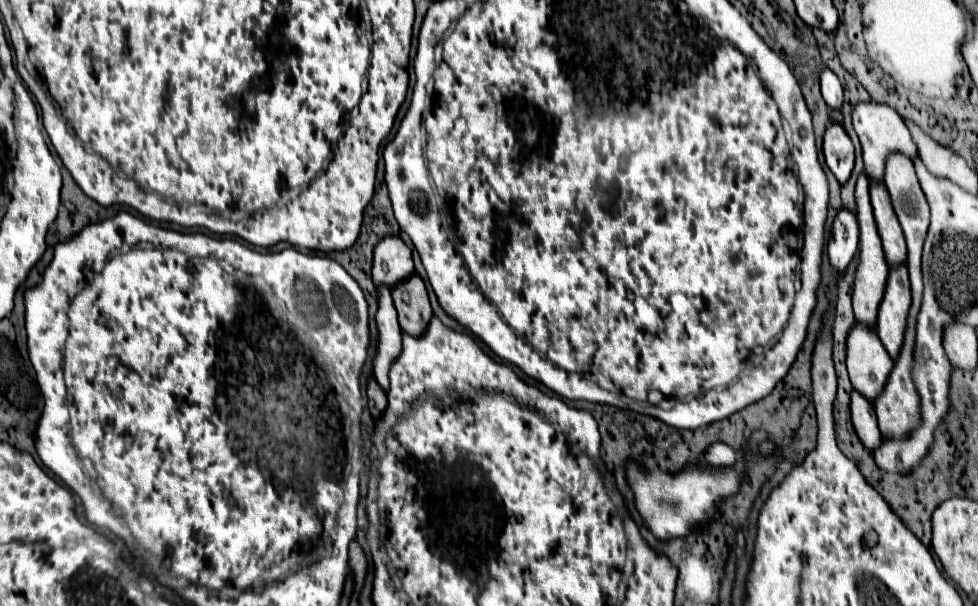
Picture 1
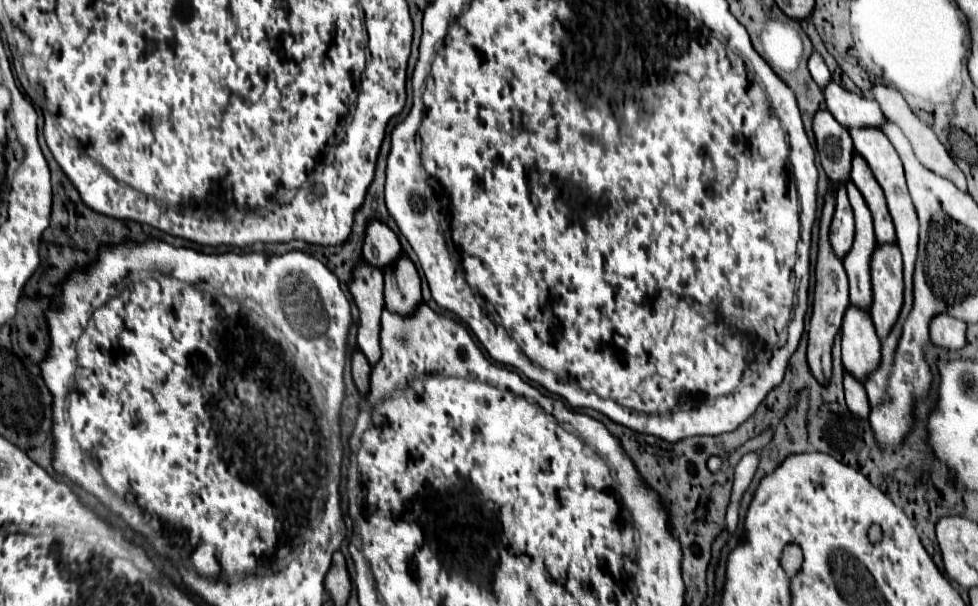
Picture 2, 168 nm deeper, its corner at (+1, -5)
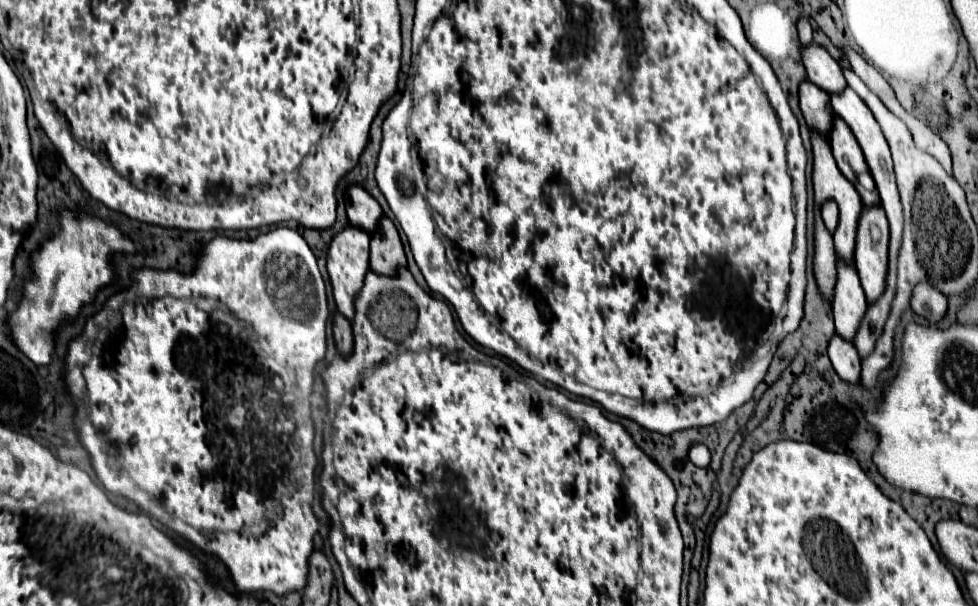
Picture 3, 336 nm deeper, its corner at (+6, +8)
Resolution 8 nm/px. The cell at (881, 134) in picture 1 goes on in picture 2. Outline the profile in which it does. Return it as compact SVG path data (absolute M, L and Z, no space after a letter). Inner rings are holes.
M834 79L826 85L824 97L828 111L842 127L882 127L884 115L874 99L854 95Z

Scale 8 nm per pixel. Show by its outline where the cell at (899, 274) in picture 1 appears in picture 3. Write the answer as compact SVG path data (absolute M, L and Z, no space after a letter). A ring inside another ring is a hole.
M881 206L863 208L859 218L859 232L857 232L857 246L855 246L855 268L865 290L867 302L877 302L885 292L887 280L887 264L889 264L889 220Z

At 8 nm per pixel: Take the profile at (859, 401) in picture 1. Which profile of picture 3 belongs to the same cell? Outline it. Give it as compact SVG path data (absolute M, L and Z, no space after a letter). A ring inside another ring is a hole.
M837 334L829 342L829 358L833 362L835 372L841 376L841 380L849 384L859 384L861 378L861 360L857 356L857 350L851 342L841 340Z

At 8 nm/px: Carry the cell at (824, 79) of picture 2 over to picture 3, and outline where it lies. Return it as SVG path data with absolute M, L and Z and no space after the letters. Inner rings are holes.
M801 18L797 22L797 30L799 30L799 40L803 46L811 46L813 44L813 28L809 24L807 18Z

